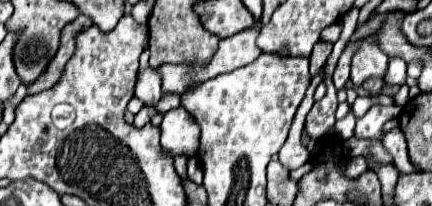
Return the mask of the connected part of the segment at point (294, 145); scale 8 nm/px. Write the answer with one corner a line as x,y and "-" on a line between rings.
324,68
312,78
310,88
306,91
306,96
294,116
294,122
292,122
292,128
290,128
290,134
288,134
288,140
286,144
280,148
278,156
280,156
280,164
284,164
288,170
296,170
300,168
302,164
306,164
310,160
310,152
306,150
306,146
300,144
300,134
302,134
302,128
304,128
304,120
306,120
306,114
310,112
314,104
314,92
318,84
322,82
324,76

